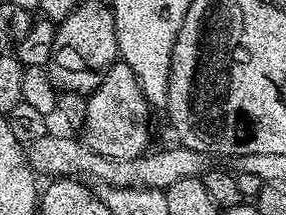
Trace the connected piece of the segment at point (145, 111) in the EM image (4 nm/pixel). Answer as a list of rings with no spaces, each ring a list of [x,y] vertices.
[[[116,62],[103,77],[99,89],[85,100],[83,142],[95,153],[112,159],[134,159],[150,150],[149,111],[151,104],[141,92],[135,73],[126,63]]]

